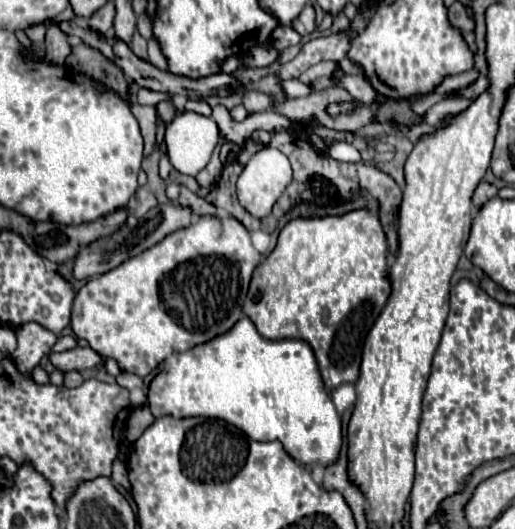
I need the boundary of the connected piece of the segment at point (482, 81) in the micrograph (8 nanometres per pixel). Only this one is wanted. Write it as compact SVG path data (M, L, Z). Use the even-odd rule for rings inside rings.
M481 71L479 72L480 76L478 77L478 79L472 82L469 87L461 89L456 95L457 98L470 99L477 97L478 94L483 93L489 87L490 81L488 79L488 76L481 75Z

